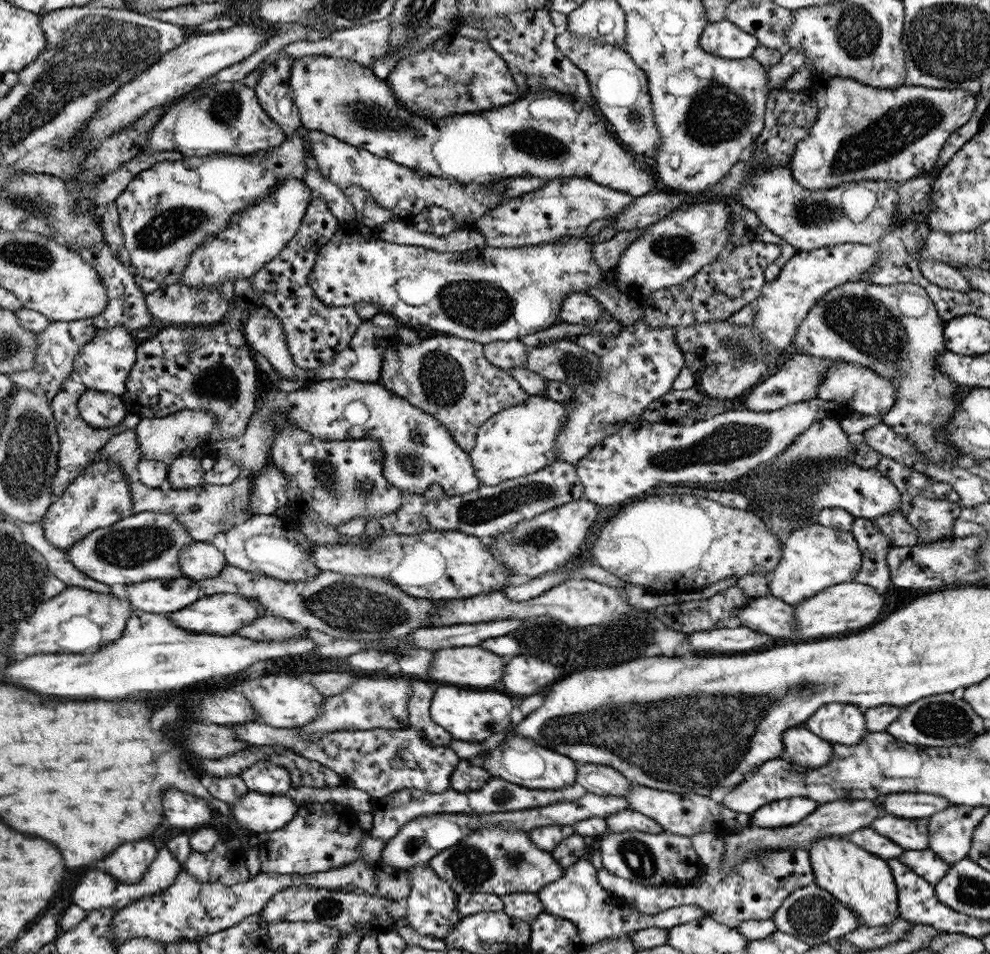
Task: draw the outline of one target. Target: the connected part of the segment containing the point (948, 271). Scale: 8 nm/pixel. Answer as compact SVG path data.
M918 261L921 274L932 284L948 290L960 290L960 292L970 292L974 290L972 284L968 282L966 275L963 275L956 267L935 262Z

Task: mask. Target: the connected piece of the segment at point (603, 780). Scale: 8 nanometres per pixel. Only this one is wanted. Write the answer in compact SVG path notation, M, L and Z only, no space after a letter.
M578 764L578 776L575 782L582 784L588 792L593 794L604 794L604 796L626 795L626 790L630 790L630 782L618 774L618 770L610 766L594 766L594 764Z

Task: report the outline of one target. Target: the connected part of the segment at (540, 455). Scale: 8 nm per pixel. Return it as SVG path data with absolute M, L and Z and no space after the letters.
M529 395L523 404L506 407L478 429L470 459L482 485L496 486L538 472L559 460L556 435L566 425L564 404L542 395Z

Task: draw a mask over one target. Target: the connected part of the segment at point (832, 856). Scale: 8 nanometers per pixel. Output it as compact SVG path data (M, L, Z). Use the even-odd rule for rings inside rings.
M845 837L818 838L808 850L815 883L834 895L844 906L854 910L860 925L868 928L886 926L900 918L898 887L886 861L871 854Z

